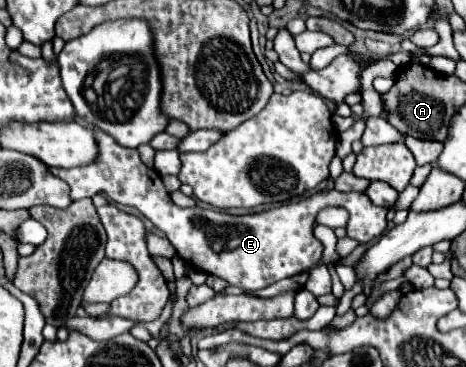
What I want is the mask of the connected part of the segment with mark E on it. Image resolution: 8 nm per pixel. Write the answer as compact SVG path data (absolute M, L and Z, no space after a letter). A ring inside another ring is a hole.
M87 126L95 134L99 146L99 158L87 166L77 168L49 168L51 174L61 178L71 188L71 200L91 198L99 192L107 194L113 202L131 206L139 210L147 220L155 224L161 232L165 232L167 240L177 250L177 256L189 262L193 268L219 276L227 280L231 286L241 288L267 288L277 280L307 272L307 288L311 292L327 294L331 292L331 274L327 266L317 266L323 246L313 236L315 216L325 206L343 206L349 212L347 234L361 244L367 244L379 238L387 228L387 208L375 206L367 194L359 192L317 192L311 197L303 197L297 202L285 202L271 206L265 212L249 214L249 216L231 216L217 210L203 208L177 208L171 202L169 192L165 190L161 176L155 168L149 168L141 162L137 150L121 148L109 134L103 134L99 128Z

